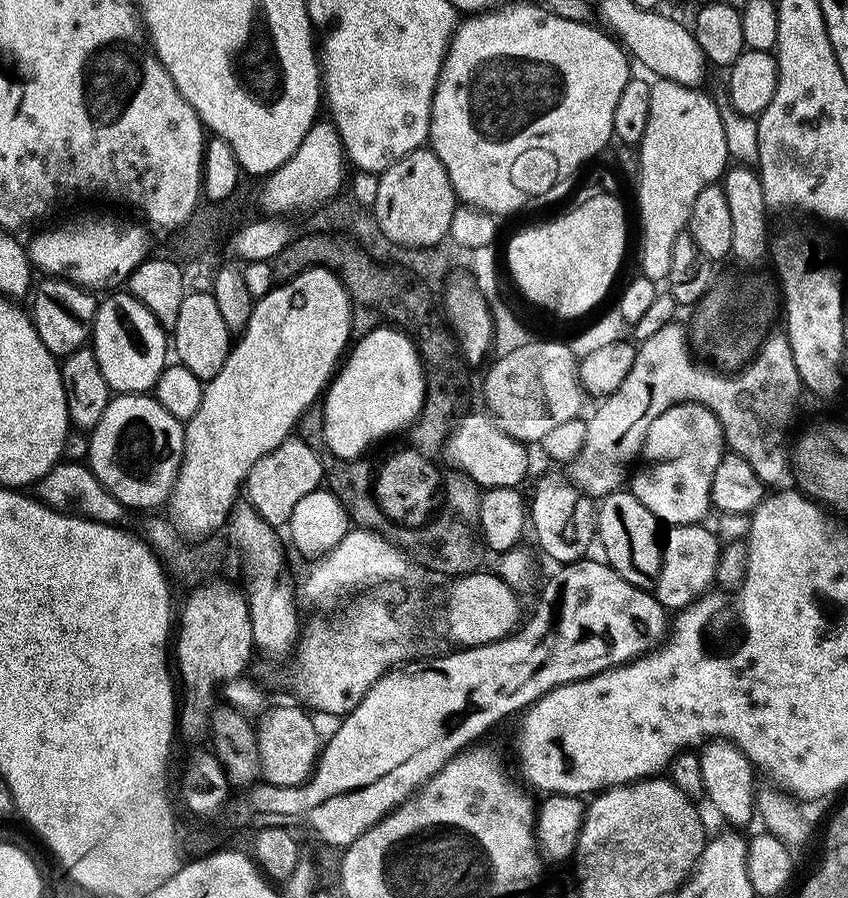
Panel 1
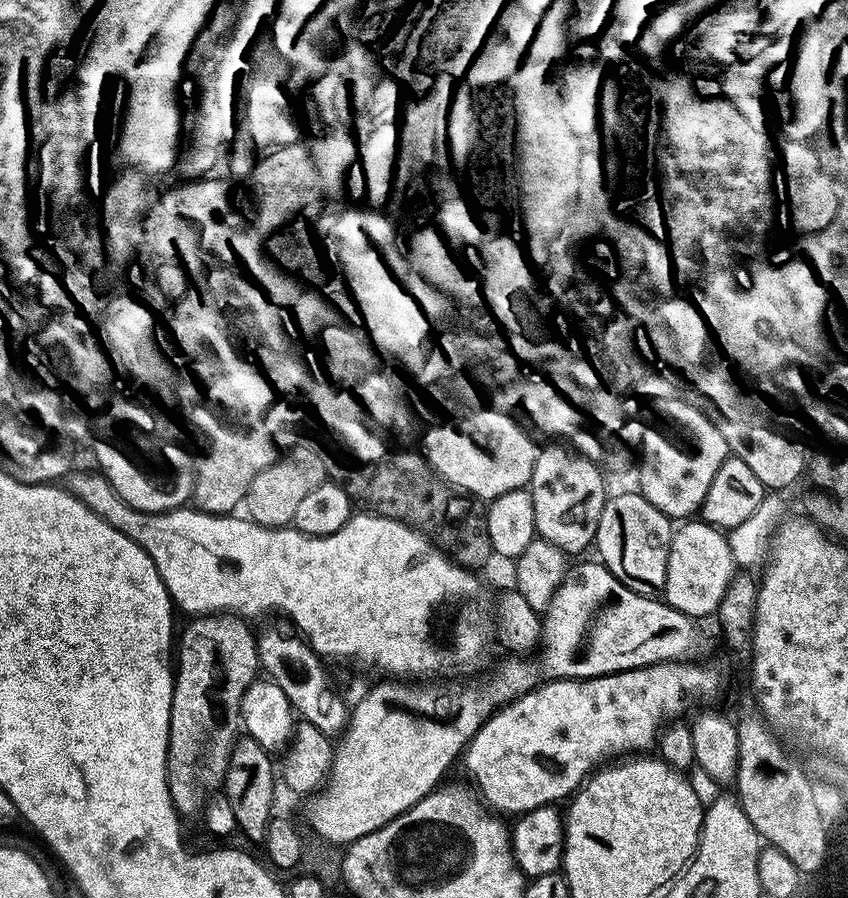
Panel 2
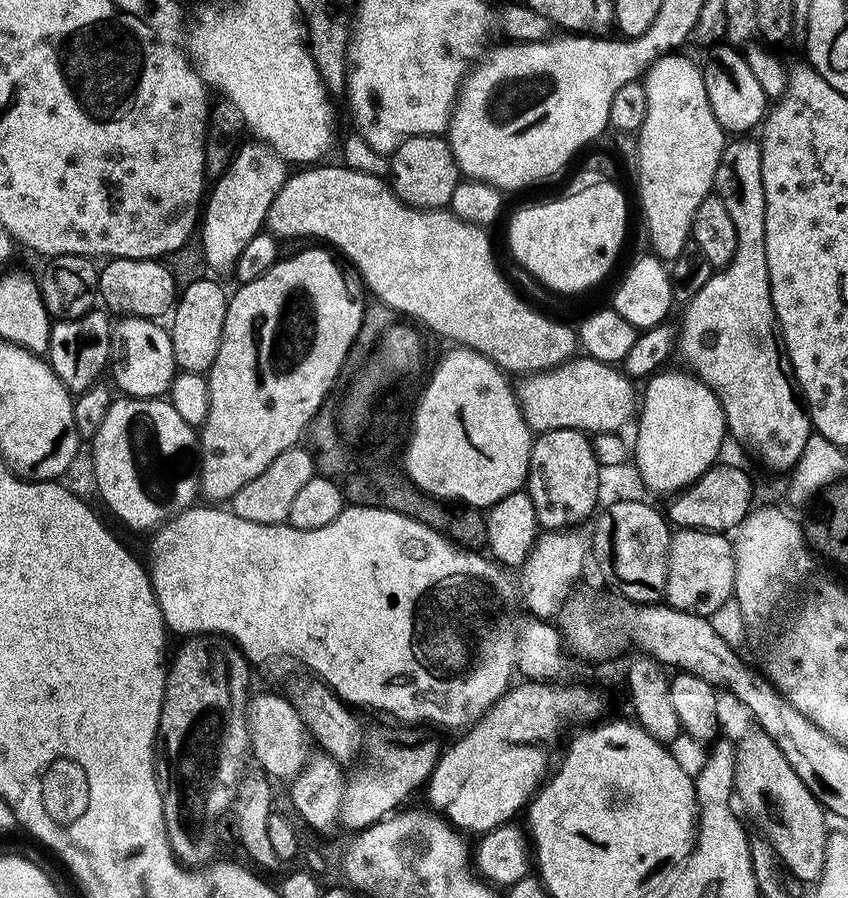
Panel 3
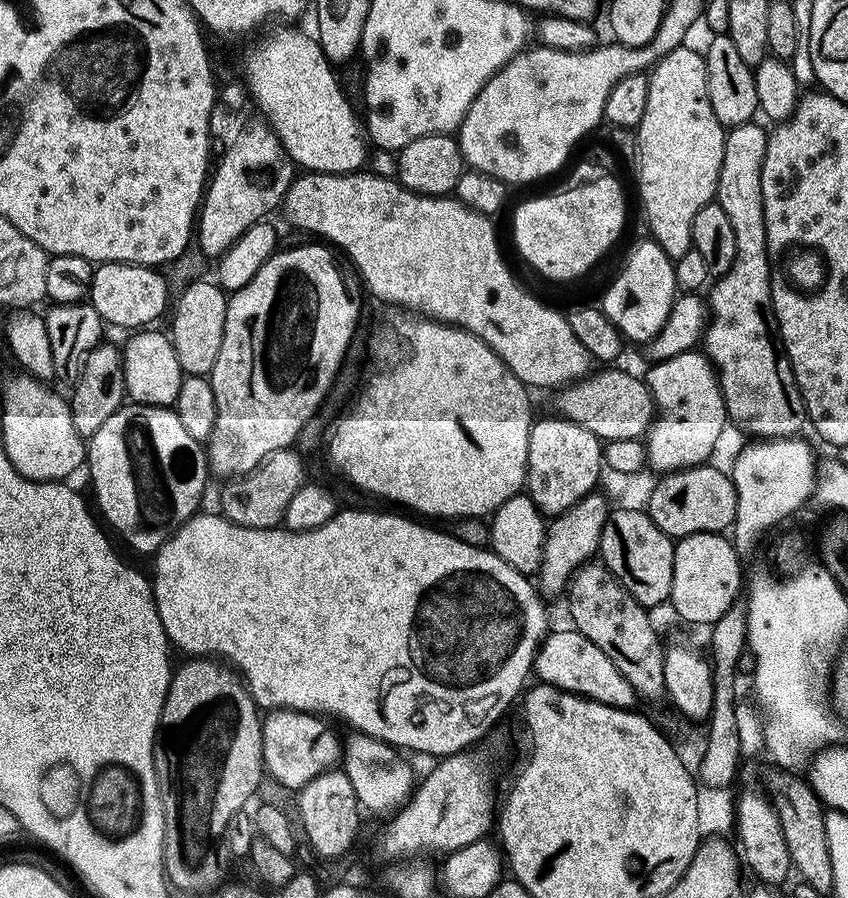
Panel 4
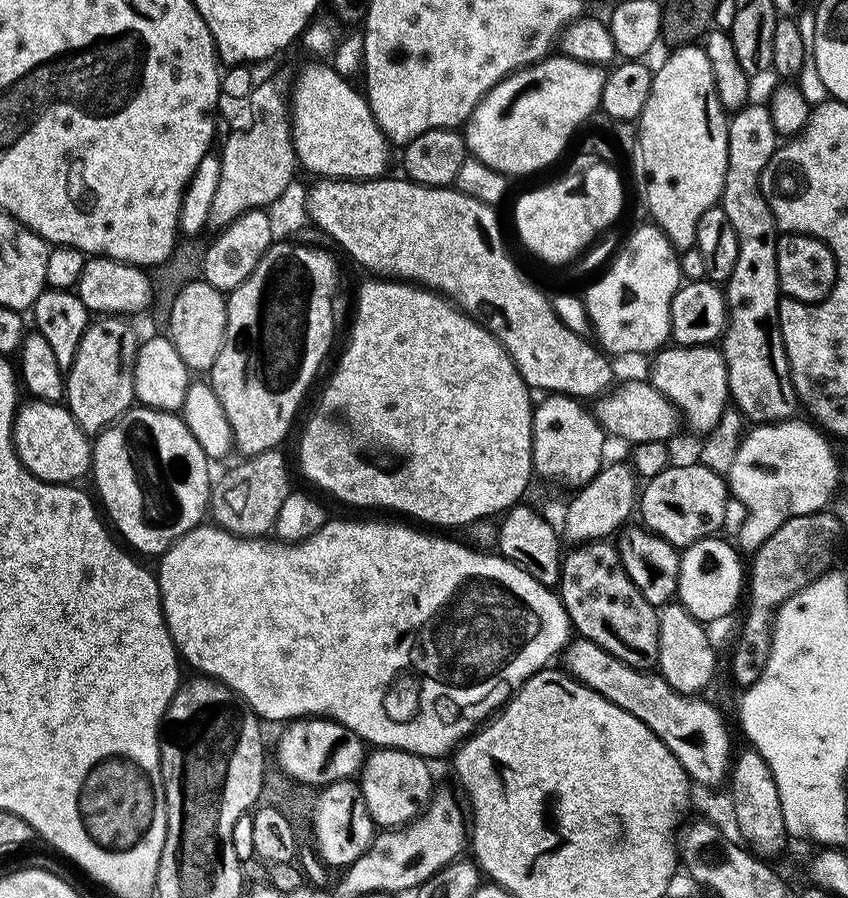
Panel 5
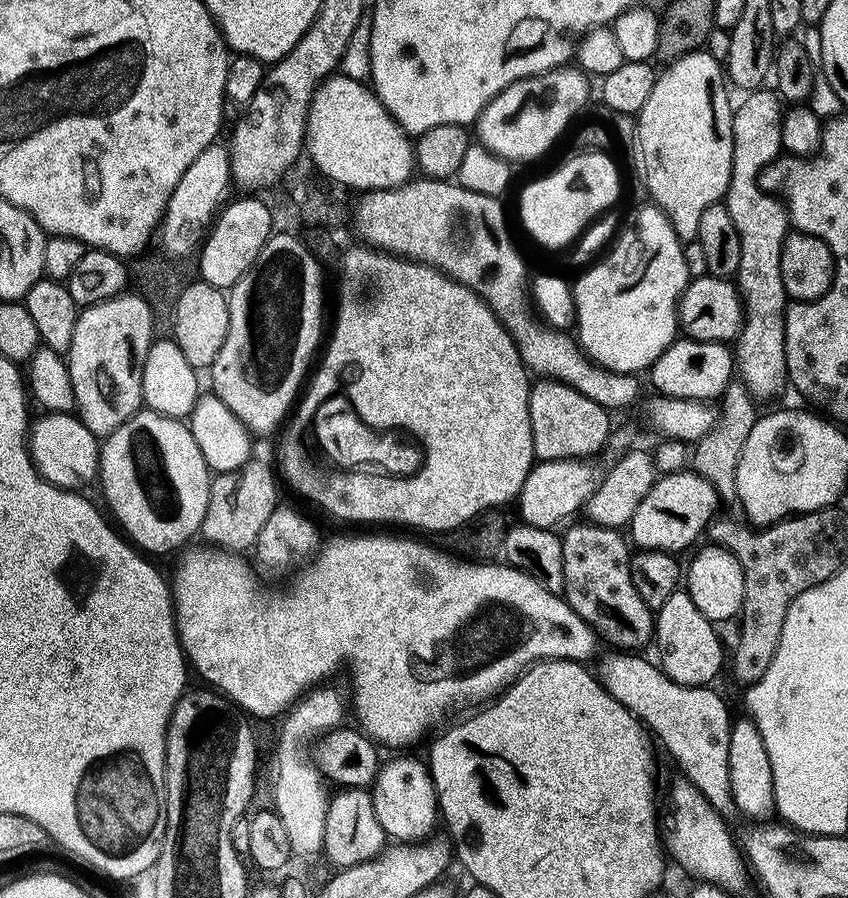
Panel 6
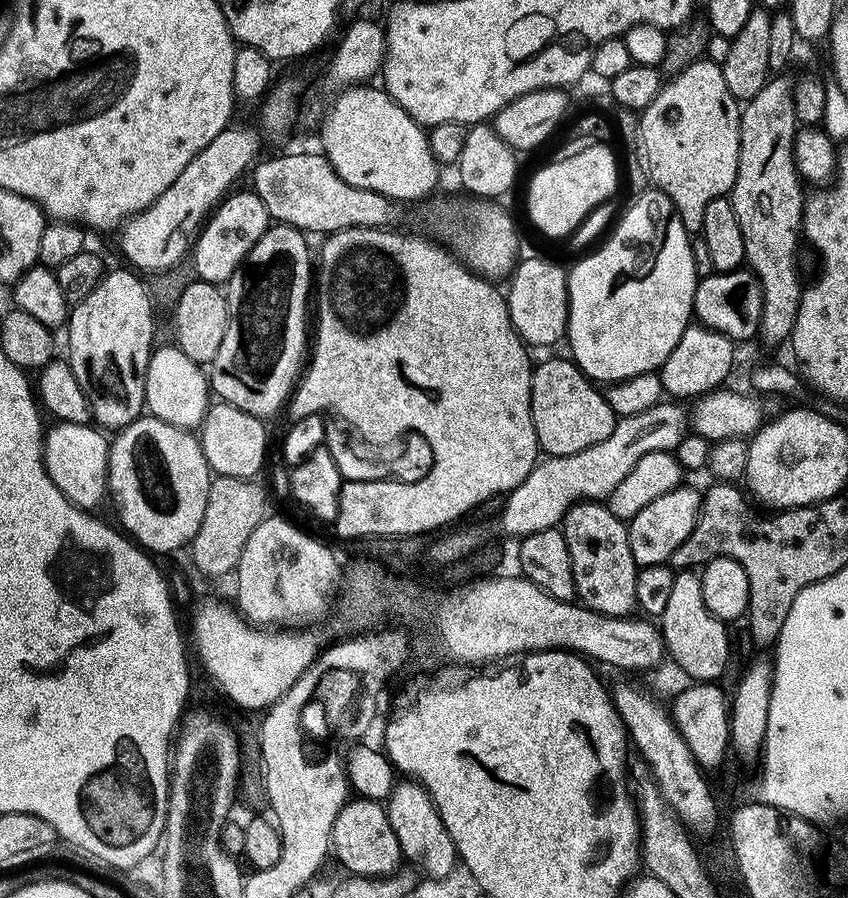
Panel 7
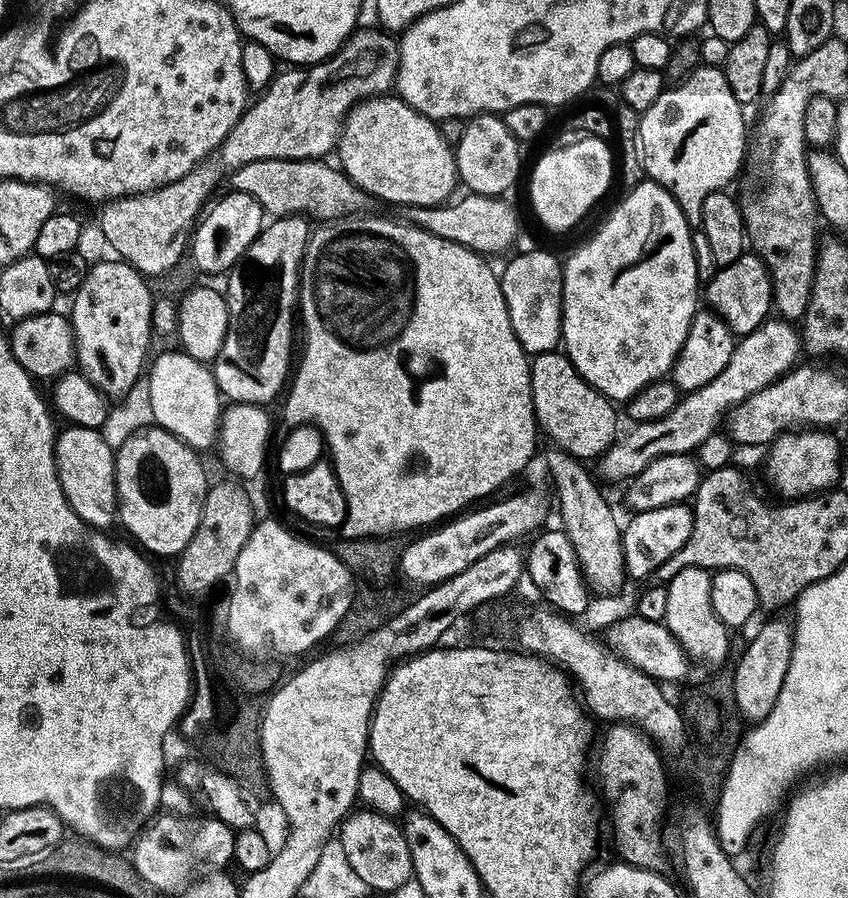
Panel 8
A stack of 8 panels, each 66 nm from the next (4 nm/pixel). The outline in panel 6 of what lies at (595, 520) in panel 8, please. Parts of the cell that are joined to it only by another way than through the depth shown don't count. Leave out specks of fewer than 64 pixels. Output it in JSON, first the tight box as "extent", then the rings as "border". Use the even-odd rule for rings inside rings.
{"extent":[560,522,654,650],"border":[[[591,522],[584,524],[569,523],[568,529],[560,536],[562,546],[562,574],[564,575],[563,598],[568,605],[581,618],[591,626],[597,637],[606,639],[620,650],[644,650],[644,647],[651,645],[654,640],[654,612],[649,608],[638,594],[638,590],[632,581],[632,556],[628,548],[630,544],[624,540],[619,531],[614,528],[607,528]]]}

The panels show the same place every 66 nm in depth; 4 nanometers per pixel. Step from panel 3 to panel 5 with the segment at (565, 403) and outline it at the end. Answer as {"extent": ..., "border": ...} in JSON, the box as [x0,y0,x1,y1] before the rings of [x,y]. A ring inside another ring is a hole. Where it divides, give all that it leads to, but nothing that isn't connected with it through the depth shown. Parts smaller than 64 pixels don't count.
{"extent":[594,379,682,446],"border":[[[647,379],[644,380],[628,380],[625,384],[617,383],[611,390],[603,393],[595,401],[594,415],[596,421],[602,425],[605,433],[609,437],[617,436],[620,440],[629,440],[629,445],[635,446],[640,443],[671,441],[671,436],[679,430],[680,424],[682,428],[682,416],[675,406],[663,396],[656,387],[652,385]]]}

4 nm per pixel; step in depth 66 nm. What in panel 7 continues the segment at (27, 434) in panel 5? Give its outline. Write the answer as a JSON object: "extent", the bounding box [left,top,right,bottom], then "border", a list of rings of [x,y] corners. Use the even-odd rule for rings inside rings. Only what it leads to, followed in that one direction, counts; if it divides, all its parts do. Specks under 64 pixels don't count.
{"extent":[43,423,110,510],"border":[[[53,423],[53,428],[43,433],[44,465],[48,477],[66,494],[71,504],[85,510],[96,510],[100,499],[108,492],[108,449],[110,440],[99,427],[87,424]]]}

